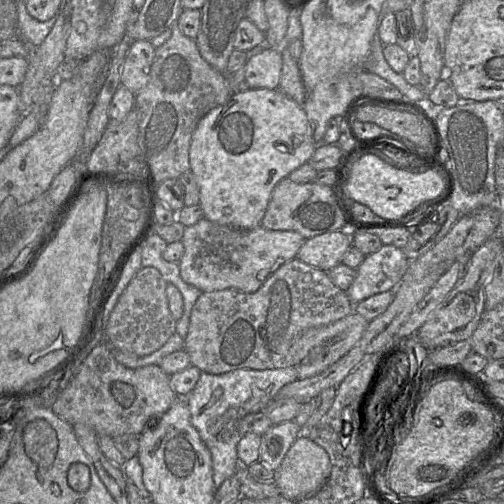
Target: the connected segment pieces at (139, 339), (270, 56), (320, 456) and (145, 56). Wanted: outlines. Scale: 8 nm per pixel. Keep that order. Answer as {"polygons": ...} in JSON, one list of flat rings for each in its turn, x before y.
{"polygons":[[[142,267,121,294,106,325,106,342,125,354,138,357,159,350,176,333,176,321,171,315,166,296,167,283,153,267]],[[274,48,263,49,245,63,245,81,250,89,279,88,282,71,282,55]],[[298,437,275,472,281,495,292,501,314,496,326,483,331,462,324,448,308,437]],[[148,40,134,41,126,56,120,83,133,93,143,89,150,77,155,47]]]}

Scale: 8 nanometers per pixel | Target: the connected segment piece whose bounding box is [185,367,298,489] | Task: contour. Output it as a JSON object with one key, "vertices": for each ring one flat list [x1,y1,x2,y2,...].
{"vertices":[[295,367,237,369,220,375,201,372,194,389,185,398,191,423,211,453,215,488,218,489,226,479,236,474,239,461,237,445,243,437,238,432,239,420,248,414,264,410,283,386,296,380,298,374]]}

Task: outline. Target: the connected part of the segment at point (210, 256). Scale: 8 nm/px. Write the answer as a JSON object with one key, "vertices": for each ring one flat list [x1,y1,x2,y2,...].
{"vertices":[[202,217,196,224,185,227,181,239,184,254,179,261,180,276,184,282,203,292,236,289,244,293,256,292,280,266,297,257,305,238,295,231,268,230,262,225,251,230,219,225]]}

